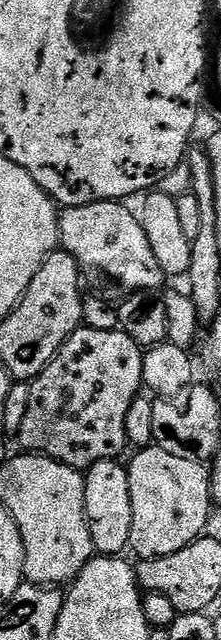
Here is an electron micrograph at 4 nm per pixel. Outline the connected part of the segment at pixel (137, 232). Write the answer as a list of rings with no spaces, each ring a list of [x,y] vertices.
[[[99,200],[93,204],[64,208],[60,212],[59,247],[67,250],[85,269],[105,272],[110,279],[117,280],[125,288],[125,293],[163,289],[166,277],[162,266],[158,266],[154,250],[150,250],[150,242],[146,239],[146,230],[142,230],[139,215],[133,209],[131,212],[128,206],[115,200]]]

